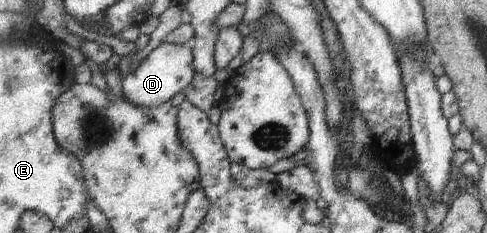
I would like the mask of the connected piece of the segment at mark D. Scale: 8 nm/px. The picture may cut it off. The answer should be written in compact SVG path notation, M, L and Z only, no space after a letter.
M162 42L135 70L123 73L122 96L134 103L134 106L142 108L154 108L169 103L174 96L182 93L195 77L194 61L195 54L189 43Z

